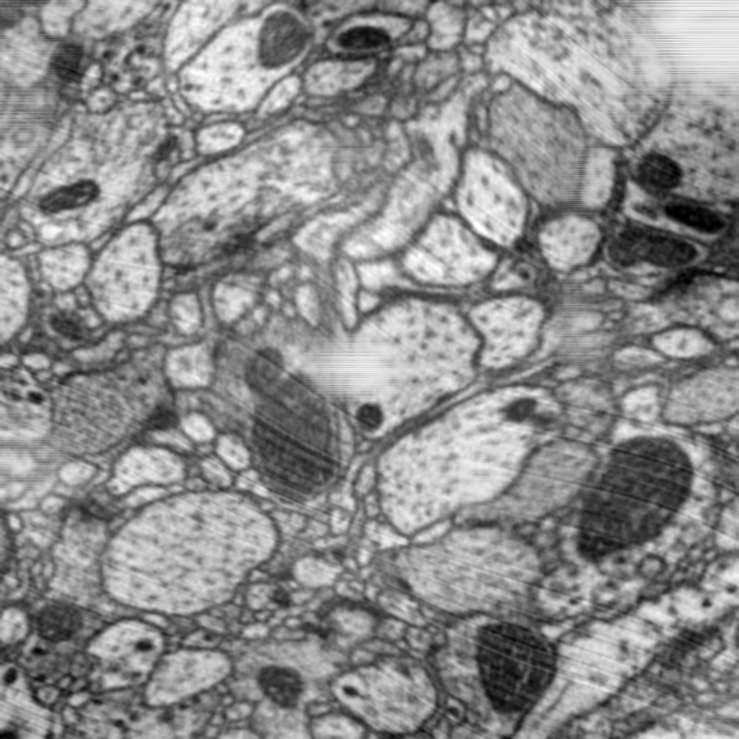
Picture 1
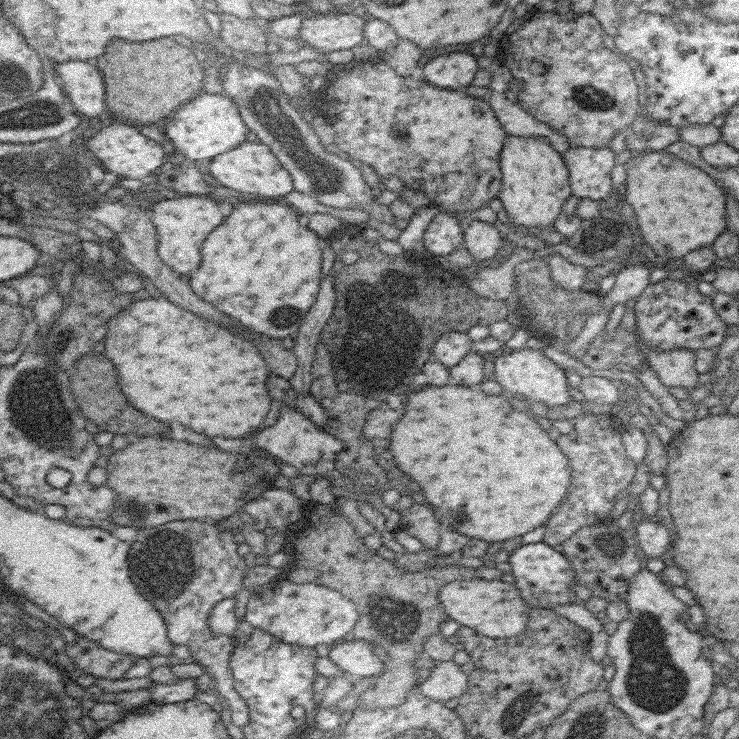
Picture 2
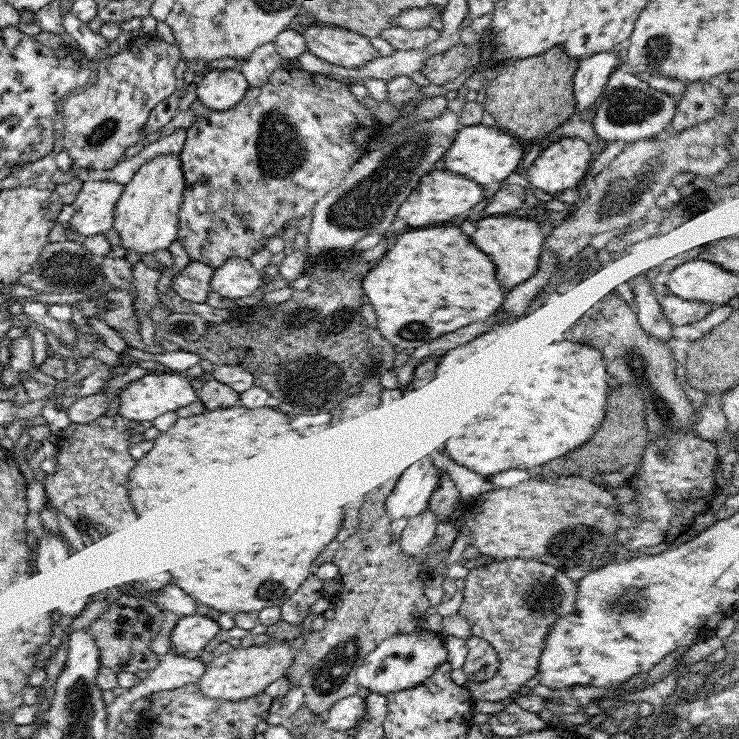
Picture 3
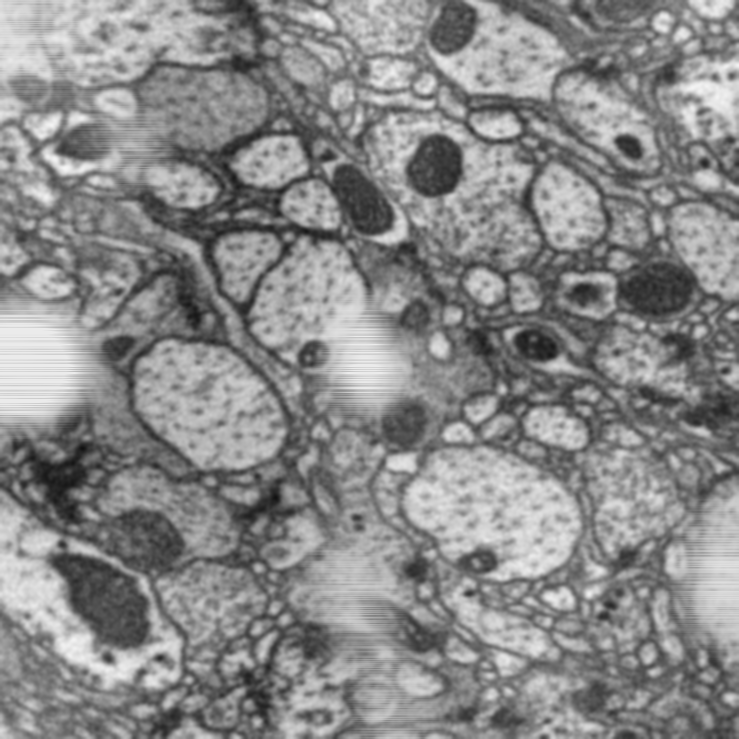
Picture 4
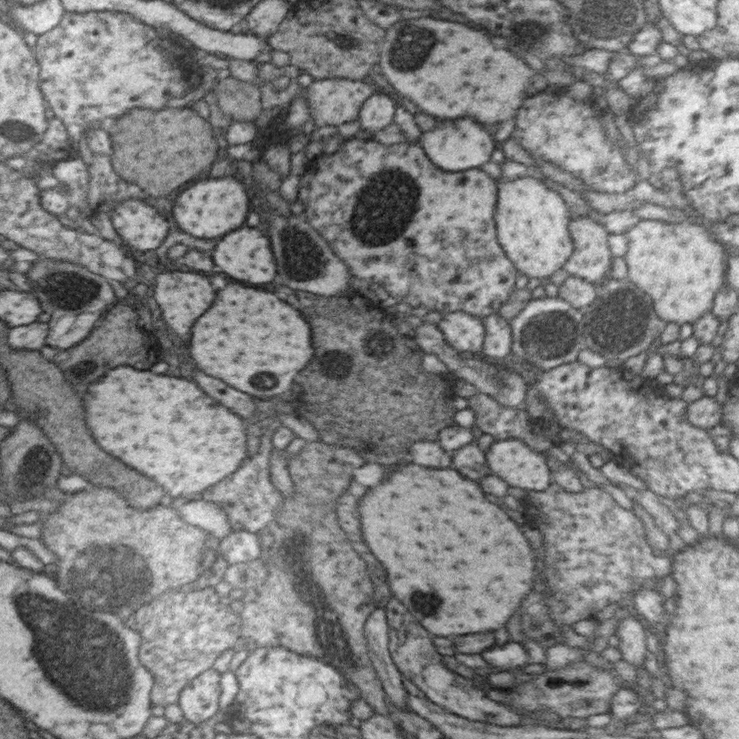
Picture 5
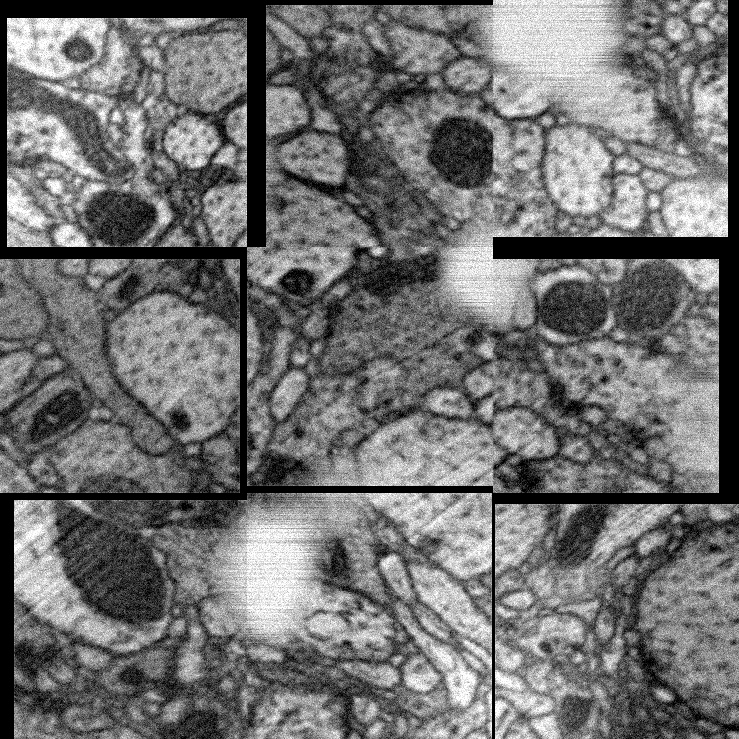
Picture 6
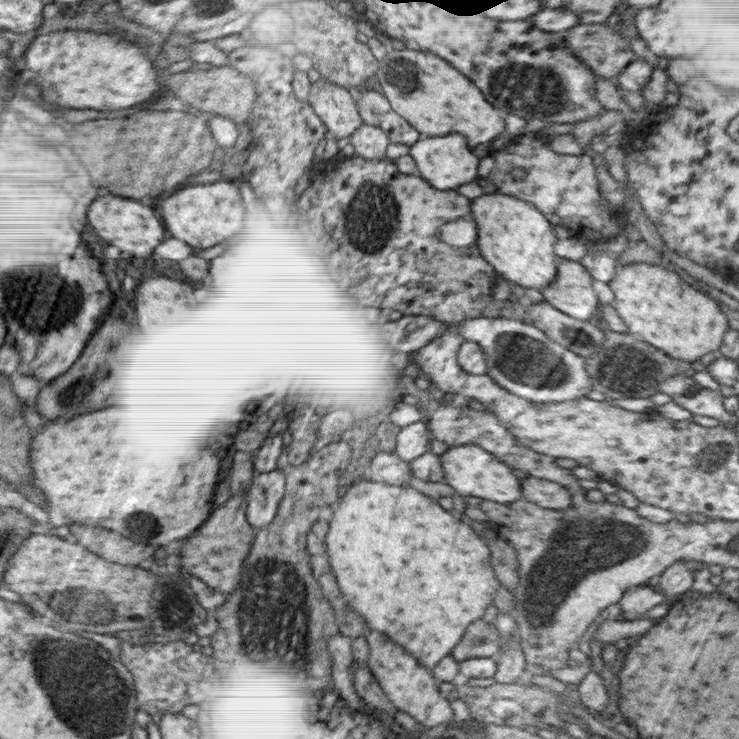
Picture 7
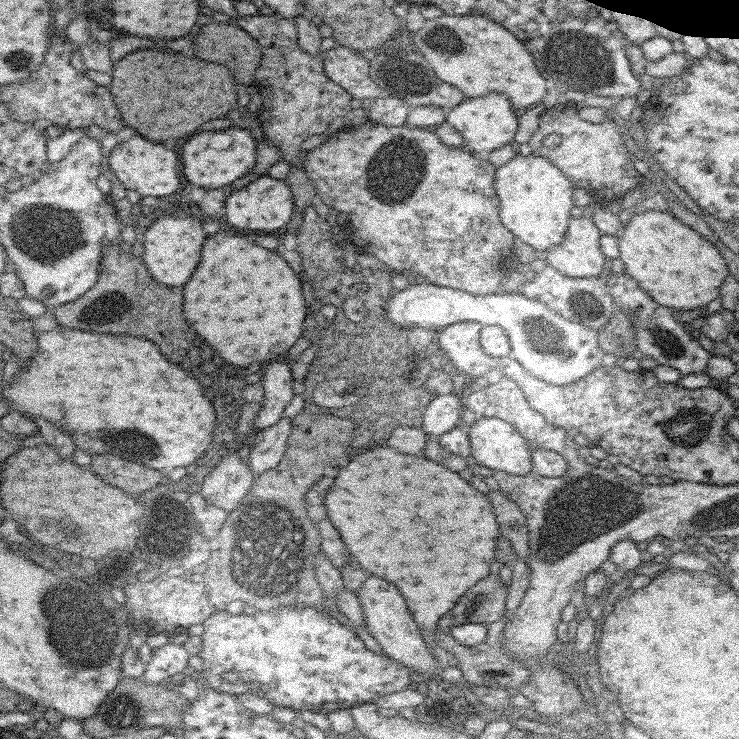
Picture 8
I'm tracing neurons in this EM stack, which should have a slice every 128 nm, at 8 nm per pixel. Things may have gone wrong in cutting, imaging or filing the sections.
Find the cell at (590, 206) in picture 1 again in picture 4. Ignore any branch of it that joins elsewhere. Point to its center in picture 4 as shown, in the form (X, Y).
(120, 103)

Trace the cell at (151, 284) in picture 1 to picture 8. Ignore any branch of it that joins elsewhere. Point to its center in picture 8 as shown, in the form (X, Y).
(536, 204)

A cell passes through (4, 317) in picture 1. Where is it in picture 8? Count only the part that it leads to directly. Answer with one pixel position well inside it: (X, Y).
(676, 268)

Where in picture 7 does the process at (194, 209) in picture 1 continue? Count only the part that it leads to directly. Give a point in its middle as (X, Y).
(399, 242)

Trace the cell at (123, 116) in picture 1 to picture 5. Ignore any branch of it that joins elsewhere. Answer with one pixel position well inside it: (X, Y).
(553, 129)

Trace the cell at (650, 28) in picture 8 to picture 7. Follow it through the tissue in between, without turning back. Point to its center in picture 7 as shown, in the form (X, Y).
(602, 49)

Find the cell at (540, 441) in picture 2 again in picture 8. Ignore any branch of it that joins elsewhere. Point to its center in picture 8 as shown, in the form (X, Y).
(407, 520)

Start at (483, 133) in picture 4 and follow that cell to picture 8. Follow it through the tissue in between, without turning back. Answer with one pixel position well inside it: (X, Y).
(485, 124)

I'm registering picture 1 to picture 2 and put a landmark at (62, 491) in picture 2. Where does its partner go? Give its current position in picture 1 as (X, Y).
(617, 573)

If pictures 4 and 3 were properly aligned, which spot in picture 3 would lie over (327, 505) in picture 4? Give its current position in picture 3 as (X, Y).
(411, 508)

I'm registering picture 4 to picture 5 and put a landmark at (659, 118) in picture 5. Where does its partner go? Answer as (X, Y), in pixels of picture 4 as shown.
(676, 94)

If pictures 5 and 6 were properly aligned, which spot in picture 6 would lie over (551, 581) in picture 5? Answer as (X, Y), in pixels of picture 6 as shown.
(569, 536)

